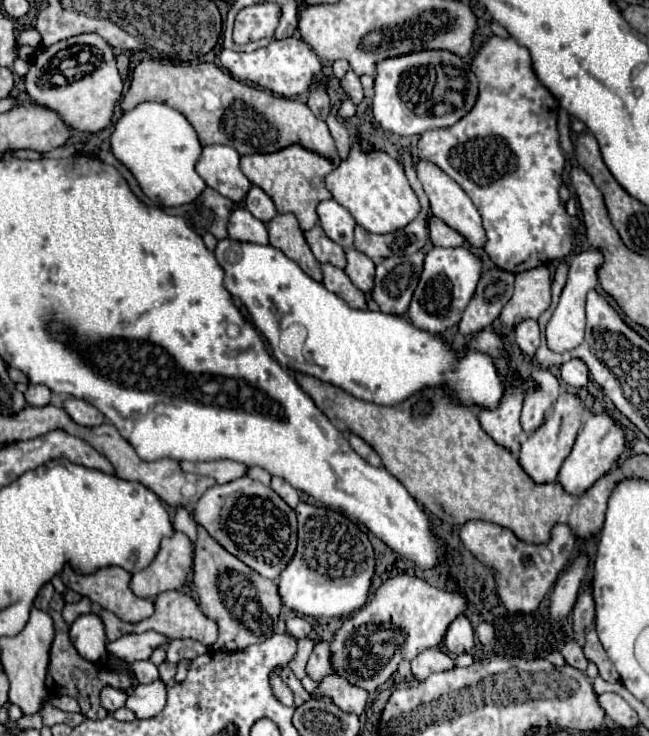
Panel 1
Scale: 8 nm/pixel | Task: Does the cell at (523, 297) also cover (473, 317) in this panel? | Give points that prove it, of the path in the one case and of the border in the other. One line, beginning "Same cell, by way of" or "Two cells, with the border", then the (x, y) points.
Two cells, with the border (499, 318), (499, 315), (501, 314), (503, 307), (507, 304), (507, 301), (509, 301), (509, 299), (511, 299), (511, 297), (513, 296), (516, 274)

